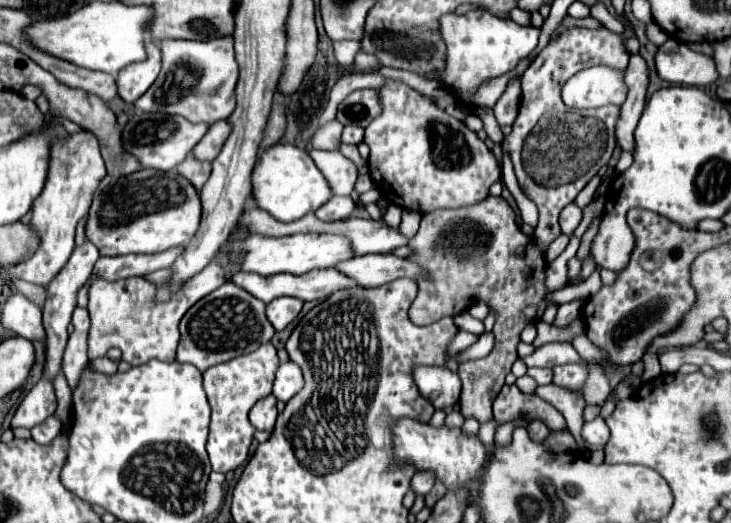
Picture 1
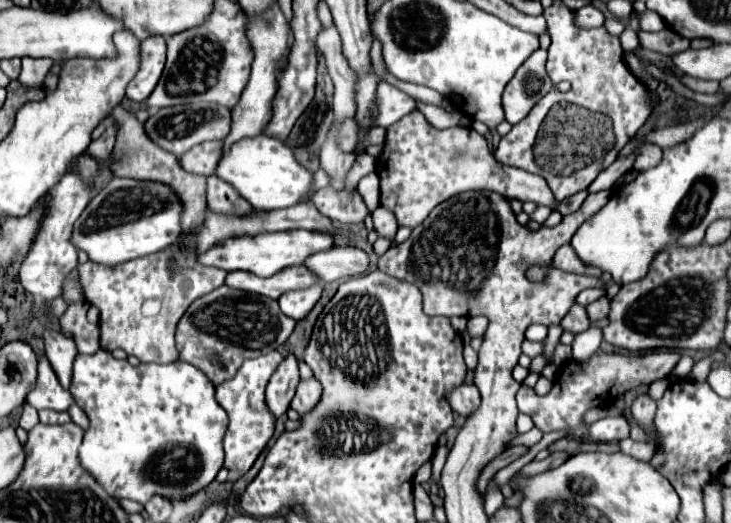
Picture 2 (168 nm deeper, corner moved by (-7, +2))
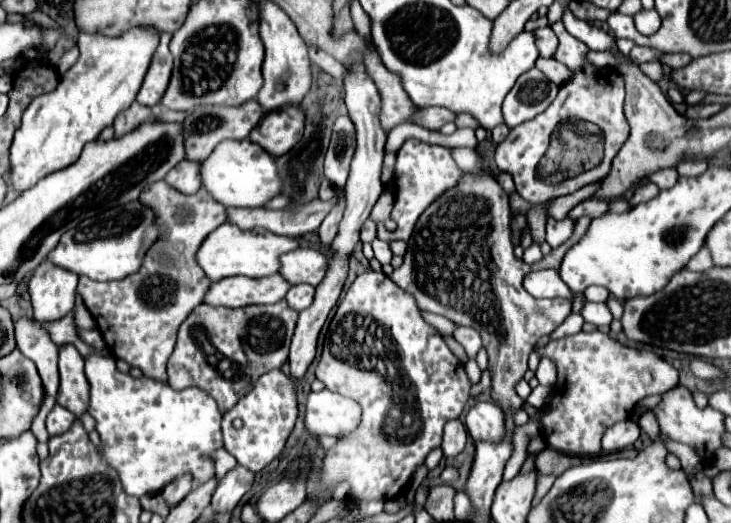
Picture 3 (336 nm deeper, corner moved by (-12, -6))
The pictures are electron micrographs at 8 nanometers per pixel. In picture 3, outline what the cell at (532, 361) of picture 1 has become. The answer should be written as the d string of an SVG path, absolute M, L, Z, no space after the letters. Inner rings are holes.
M626 419L626 421L620 421L606 429L606 433L602 437L602 449L604 449L604 453L612 453L612 451L632 447L638 437L640 437L638 423L634 423L632 419Z

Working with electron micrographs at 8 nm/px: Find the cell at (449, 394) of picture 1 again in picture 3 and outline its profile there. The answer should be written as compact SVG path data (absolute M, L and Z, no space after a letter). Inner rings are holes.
M476 403L466 415L466 427L474 441L500 443L506 435L504 411L496 403Z

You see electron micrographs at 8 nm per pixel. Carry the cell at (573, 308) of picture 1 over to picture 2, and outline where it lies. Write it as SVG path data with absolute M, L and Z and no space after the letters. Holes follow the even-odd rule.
M585 289L585 291L581 291L581 293L577 295L575 303L581 305L581 307L587 307L589 303L597 301L601 295L603 295L603 289Z

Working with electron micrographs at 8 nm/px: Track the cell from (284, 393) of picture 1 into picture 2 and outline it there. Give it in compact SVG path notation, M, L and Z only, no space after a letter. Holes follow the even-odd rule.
M315 377L301 379L295 391L295 397L291 401L291 407L299 415L303 415L307 409L311 409L311 405L315 405L315 401L319 401L319 393L321 393L321 385L319 381L315 381Z

